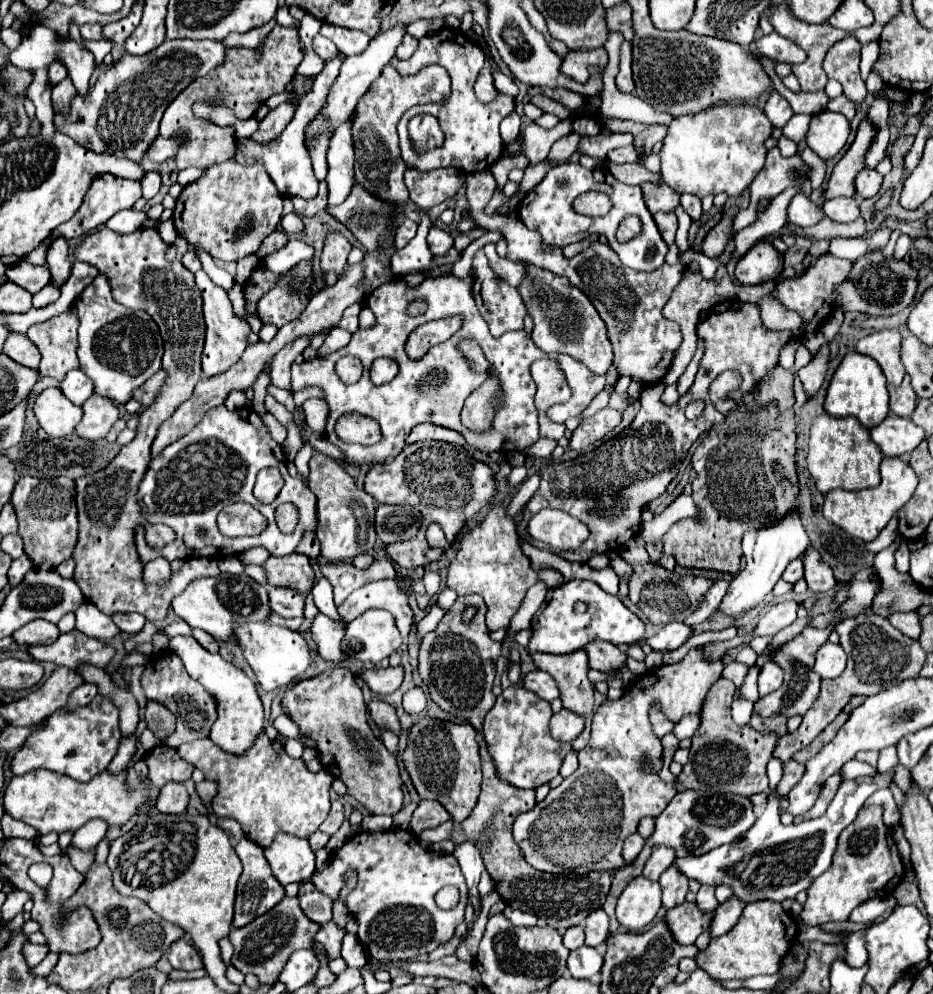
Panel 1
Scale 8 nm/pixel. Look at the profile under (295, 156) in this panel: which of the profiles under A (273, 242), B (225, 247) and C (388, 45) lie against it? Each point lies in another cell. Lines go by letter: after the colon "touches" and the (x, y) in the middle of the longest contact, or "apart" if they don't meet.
A: apart
B: touches (264, 171)
C: touches (314, 119)

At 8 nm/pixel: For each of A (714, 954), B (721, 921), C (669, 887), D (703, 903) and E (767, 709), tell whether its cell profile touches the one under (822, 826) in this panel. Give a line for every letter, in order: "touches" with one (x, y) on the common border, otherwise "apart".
A: touches (764, 899)
B: touches (739, 898)
C: touches (680, 872)
D: touches (709, 884)
E: apart

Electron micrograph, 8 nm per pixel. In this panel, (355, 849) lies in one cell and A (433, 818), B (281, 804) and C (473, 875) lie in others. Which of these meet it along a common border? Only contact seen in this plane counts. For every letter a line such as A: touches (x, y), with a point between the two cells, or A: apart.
A: touches (412, 832)
B: apart
C: touches (462, 874)

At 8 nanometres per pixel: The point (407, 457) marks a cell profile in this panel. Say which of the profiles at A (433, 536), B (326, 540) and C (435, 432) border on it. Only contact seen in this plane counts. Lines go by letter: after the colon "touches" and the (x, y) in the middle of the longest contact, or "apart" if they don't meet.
A: touches (442, 530)
B: touches (370, 495)
C: touches (437, 440)

